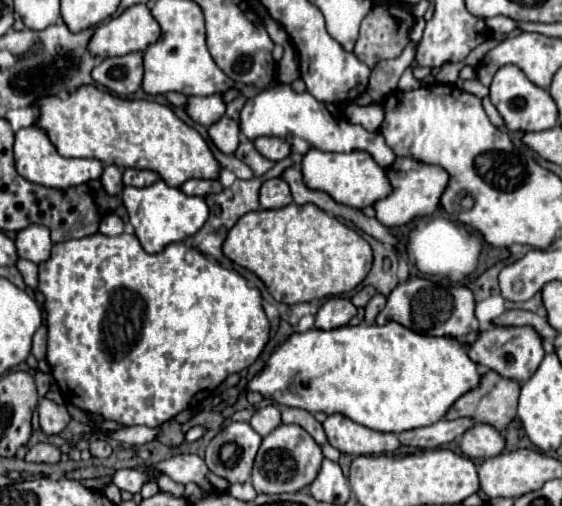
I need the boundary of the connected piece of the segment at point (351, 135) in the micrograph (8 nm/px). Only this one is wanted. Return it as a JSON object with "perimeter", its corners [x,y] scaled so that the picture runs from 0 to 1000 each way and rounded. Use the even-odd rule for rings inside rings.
{"perimeter":[[[495,164],[484,176],[473,176],[459,184],[456,192],[441,196],[431,223],[427,223],[427,259],[445,275],[459,275],[466,267],[488,267],[488,271],[512,271],[527,298],[541,298],[541,283],[552,291],[562,291],[569,298],[630,298],[633,287],[641,298],[655,298],[676,330],[694,330],[705,314],[694,291],[687,291],[683,271],[676,263],[655,263],[641,247],[623,247],[612,235],[612,255],[605,259],[609,235],[598,208],[569,204],[552,184],[523,184],[516,168]]]}

